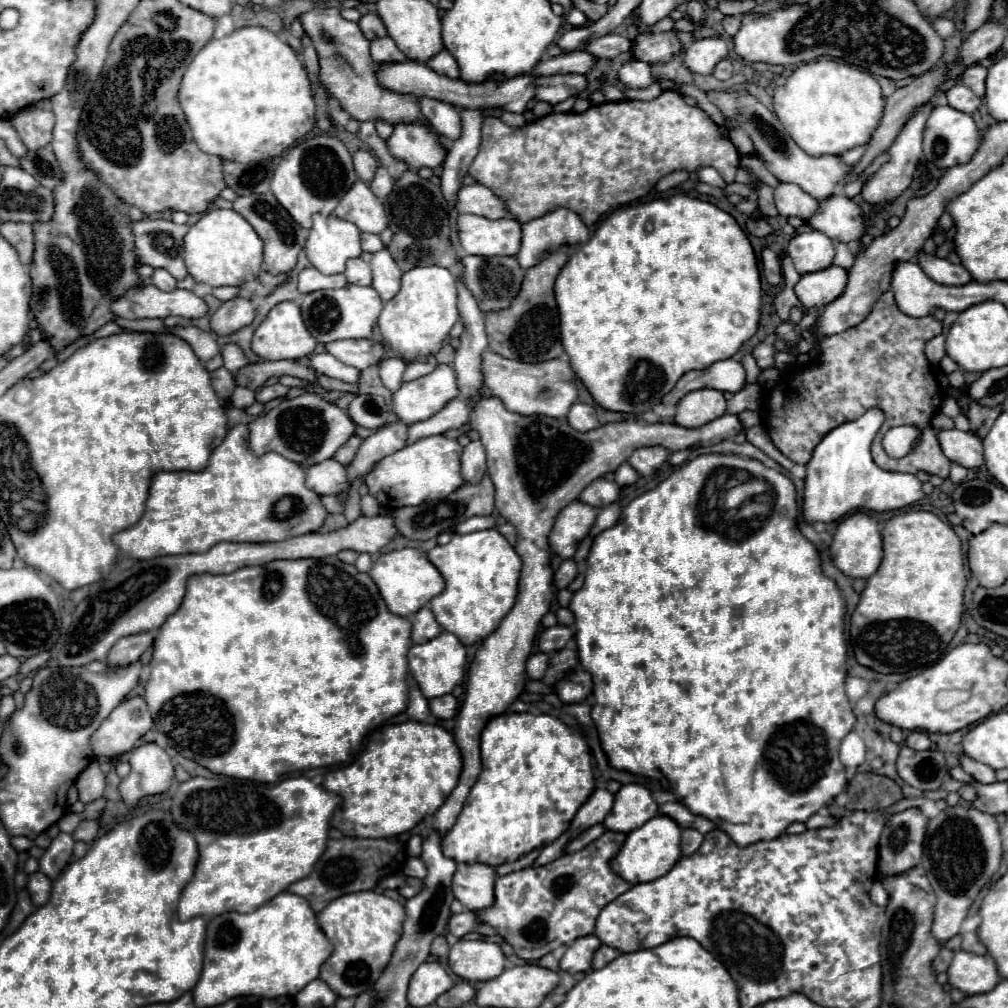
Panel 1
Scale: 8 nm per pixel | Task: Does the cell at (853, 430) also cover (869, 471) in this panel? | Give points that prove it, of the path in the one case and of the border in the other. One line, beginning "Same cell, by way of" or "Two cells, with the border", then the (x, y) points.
Same cell, by way of (855, 451)

